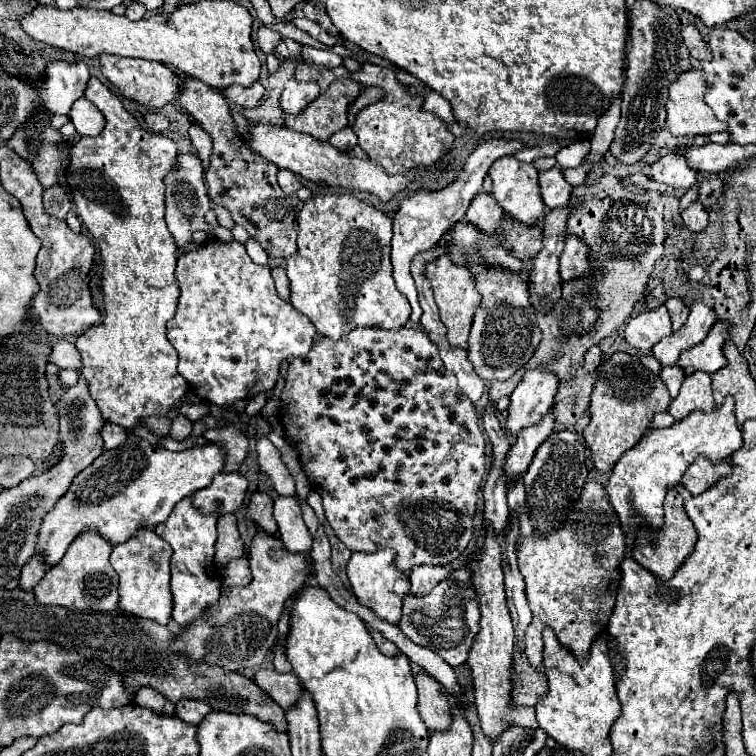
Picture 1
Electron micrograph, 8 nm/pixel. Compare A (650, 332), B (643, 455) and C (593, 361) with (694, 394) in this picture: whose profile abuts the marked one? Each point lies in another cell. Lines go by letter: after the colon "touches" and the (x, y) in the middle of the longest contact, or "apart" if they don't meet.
A: apart
B: touches (694, 412)
C: apart

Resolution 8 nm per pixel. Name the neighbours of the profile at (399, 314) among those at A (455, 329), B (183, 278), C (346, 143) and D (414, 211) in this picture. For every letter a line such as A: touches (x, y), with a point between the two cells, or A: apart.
A: apart
B: touches (307, 316)
C: apart
D: touches (393, 277)

